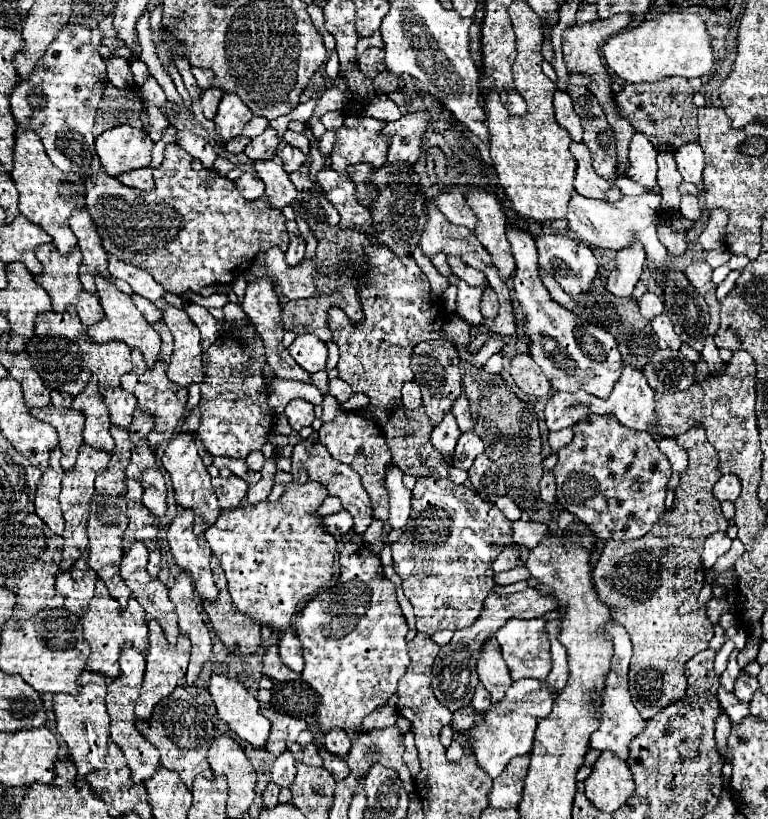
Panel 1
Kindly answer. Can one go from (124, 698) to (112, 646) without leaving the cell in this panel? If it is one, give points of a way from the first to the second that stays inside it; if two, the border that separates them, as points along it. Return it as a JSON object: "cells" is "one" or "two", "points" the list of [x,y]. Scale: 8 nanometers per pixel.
{"cells":"two","points":[[108,682],[115,680],[121,674],[118,660],[126,646],[133,646],[138,652],[145,655]]}

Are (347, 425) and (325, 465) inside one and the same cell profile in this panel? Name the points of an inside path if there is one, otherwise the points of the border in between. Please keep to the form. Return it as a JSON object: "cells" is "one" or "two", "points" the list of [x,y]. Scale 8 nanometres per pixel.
{"cells":"two","points":[[318,441],[326,446],[330,454],[338,462],[347,464],[350,468],[354,469],[354,472],[359,474],[371,500],[373,518]]}

